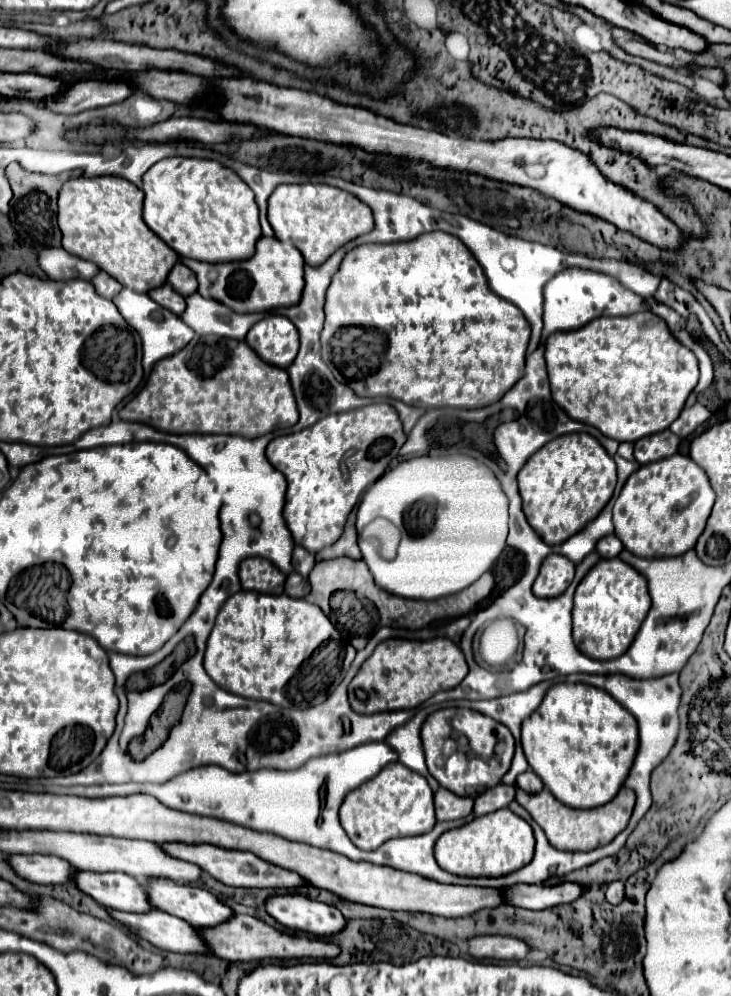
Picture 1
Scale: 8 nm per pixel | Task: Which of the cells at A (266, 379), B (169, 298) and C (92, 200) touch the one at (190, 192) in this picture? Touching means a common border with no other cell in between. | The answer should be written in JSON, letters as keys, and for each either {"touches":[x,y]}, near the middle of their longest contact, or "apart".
{"A":"apart","B":"apart","C":{"touches":[152,230]}}

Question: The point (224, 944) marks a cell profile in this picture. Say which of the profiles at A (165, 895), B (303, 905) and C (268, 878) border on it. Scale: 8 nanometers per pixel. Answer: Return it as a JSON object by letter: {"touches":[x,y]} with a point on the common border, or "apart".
{"A":{"touches":[218,924]},"B":{"touches":[316,935]},"C":"apart"}

